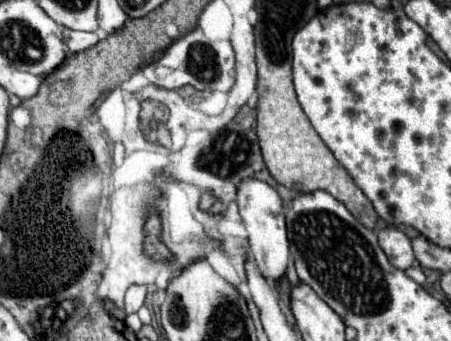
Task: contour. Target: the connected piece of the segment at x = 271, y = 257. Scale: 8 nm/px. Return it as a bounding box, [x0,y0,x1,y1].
[237,179,289,283]

